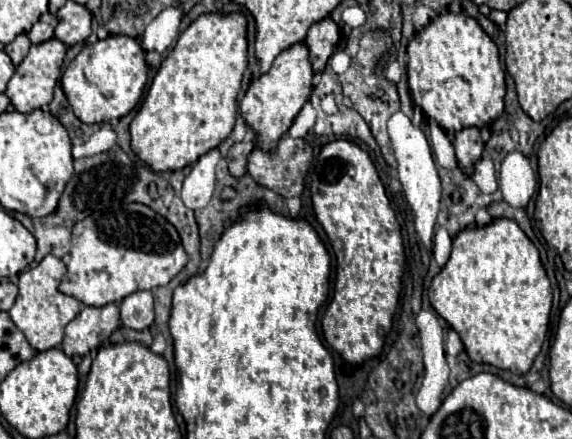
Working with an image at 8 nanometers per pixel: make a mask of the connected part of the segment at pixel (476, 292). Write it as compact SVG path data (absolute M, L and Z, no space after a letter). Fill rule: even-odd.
M499 218L483 228L465 228L455 236L449 262L429 286L429 302L435 312L461 336L465 352L473 362L491 364L523 376L531 368L547 336L551 286L533 242L513 220Z

